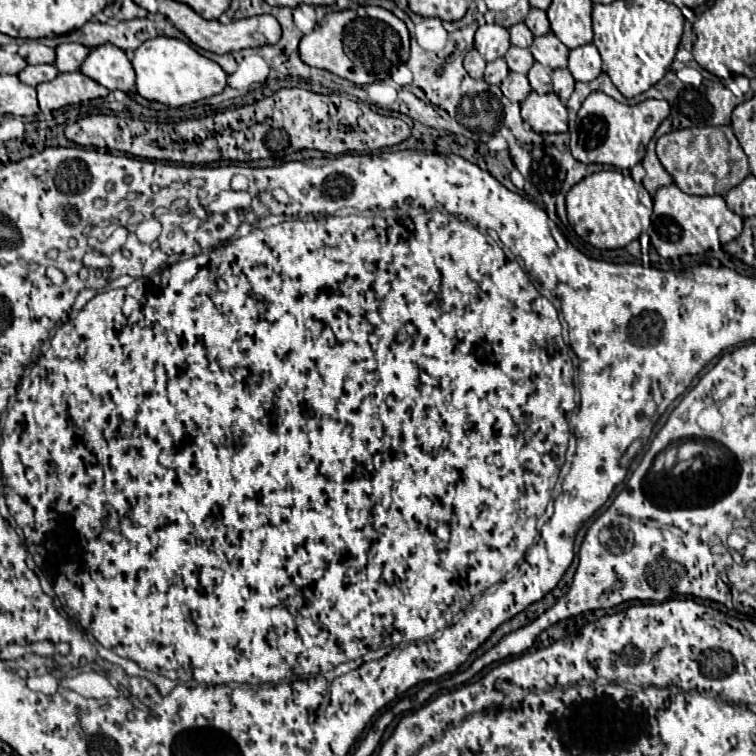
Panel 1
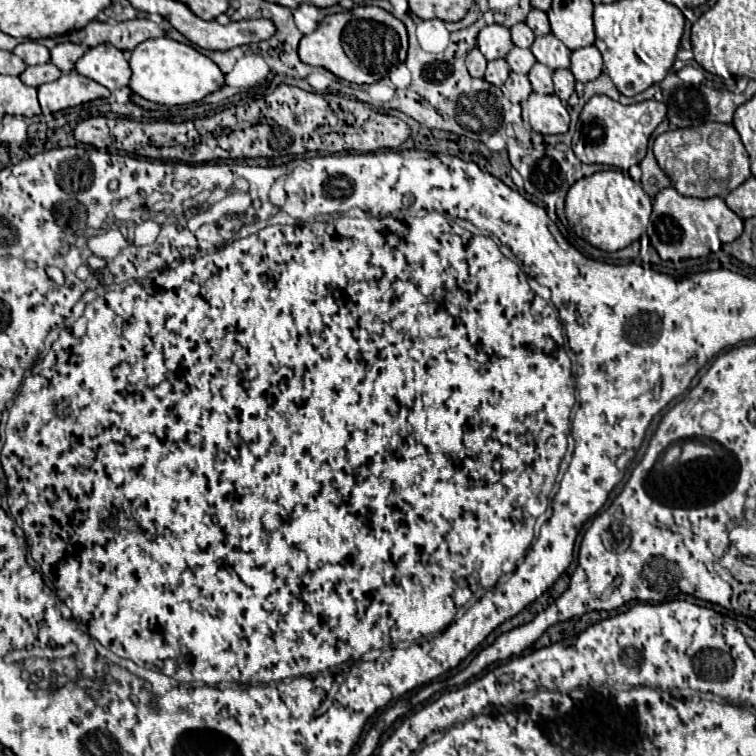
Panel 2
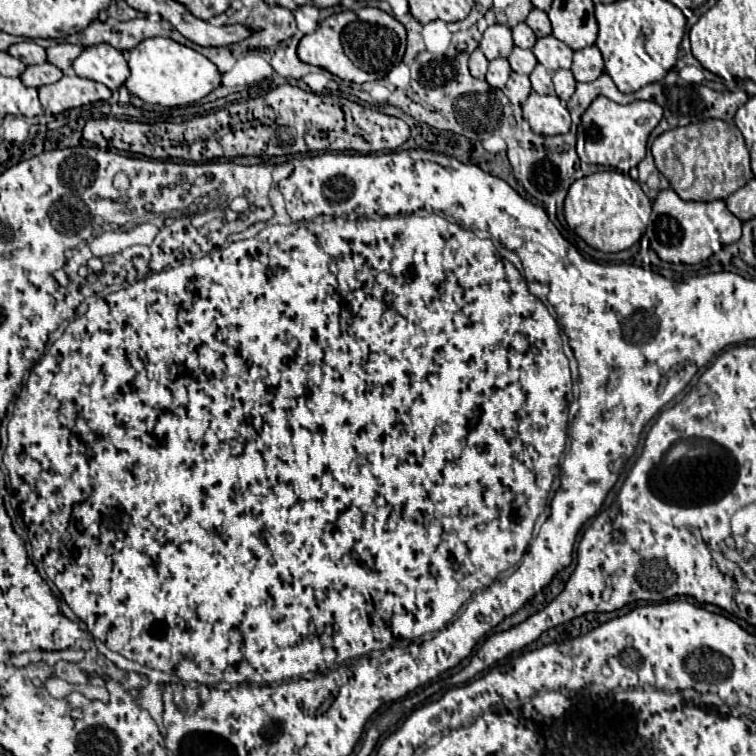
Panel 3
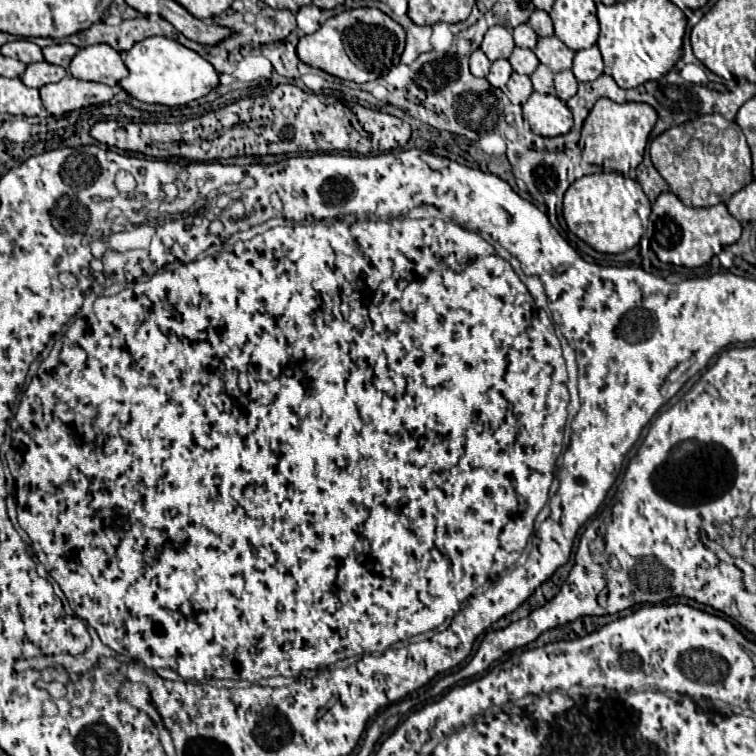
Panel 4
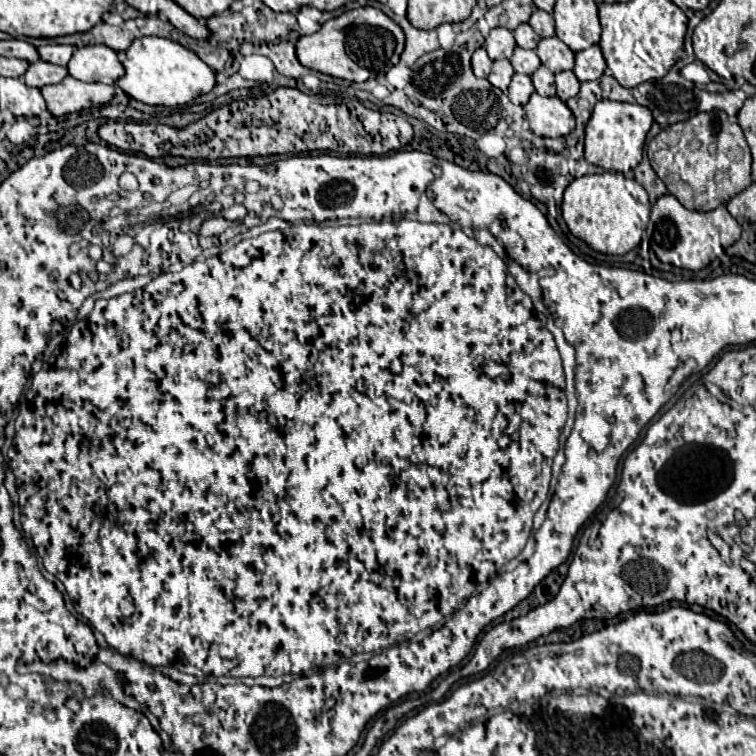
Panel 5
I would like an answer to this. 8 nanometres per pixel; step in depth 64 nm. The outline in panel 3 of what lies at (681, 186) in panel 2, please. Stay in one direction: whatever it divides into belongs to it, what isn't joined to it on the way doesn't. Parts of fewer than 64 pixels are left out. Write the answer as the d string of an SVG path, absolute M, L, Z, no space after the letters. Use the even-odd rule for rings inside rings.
M708 118L682 128L672 128L652 142L656 168L666 176L672 190L682 200L712 202L726 200L732 192L754 178L750 170L750 154L742 132L734 122Z

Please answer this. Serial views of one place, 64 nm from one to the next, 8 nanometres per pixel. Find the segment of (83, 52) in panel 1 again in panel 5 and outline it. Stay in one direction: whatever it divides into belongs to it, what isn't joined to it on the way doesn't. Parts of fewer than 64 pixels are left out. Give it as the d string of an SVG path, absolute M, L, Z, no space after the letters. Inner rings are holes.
M46 44L46 46L38 46L38 54L44 62L50 64L60 64L66 66L70 56L72 56L74 48L72 46L64 46L64 44Z

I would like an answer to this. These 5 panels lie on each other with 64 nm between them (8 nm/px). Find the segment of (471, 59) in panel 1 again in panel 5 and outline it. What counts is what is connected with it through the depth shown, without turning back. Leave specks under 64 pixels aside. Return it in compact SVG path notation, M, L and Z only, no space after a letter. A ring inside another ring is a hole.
M478 48L474 52L474 56L472 56L472 70L474 70L474 74L478 78L486 78L488 72L490 72L490 68L492 68L492 60L488 58L488 54L486 54L484 48Z

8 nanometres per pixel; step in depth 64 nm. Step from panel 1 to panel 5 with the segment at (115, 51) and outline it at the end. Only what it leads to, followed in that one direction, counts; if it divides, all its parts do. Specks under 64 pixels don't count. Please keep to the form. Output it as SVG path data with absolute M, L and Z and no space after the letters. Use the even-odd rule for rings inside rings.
M102 44L76 48L66 68L70 76L82 82L114 84L124 74L124 66L120 64L116 52Z

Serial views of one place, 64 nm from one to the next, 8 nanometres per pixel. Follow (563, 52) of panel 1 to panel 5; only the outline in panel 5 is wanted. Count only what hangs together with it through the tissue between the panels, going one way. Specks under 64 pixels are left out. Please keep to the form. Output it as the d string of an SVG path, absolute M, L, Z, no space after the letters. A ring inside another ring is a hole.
M556 36L542 38L536 48L536 54L542 60L542 64L554 74L574 68L574 52Z

